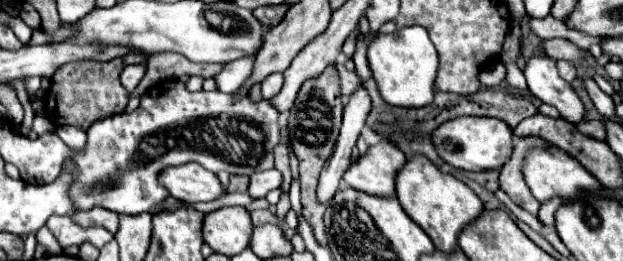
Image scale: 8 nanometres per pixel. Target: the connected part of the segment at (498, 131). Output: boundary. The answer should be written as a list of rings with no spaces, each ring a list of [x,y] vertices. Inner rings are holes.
[[[462,116],[442,124],[434,132],[434,146],[442,160],[446,160],[454,168],[470,170],[470,172],[484,172],[484,170],[500,170],[512,154],[512,130],[508,124],[496,118],[480,118],[480,116]]]

